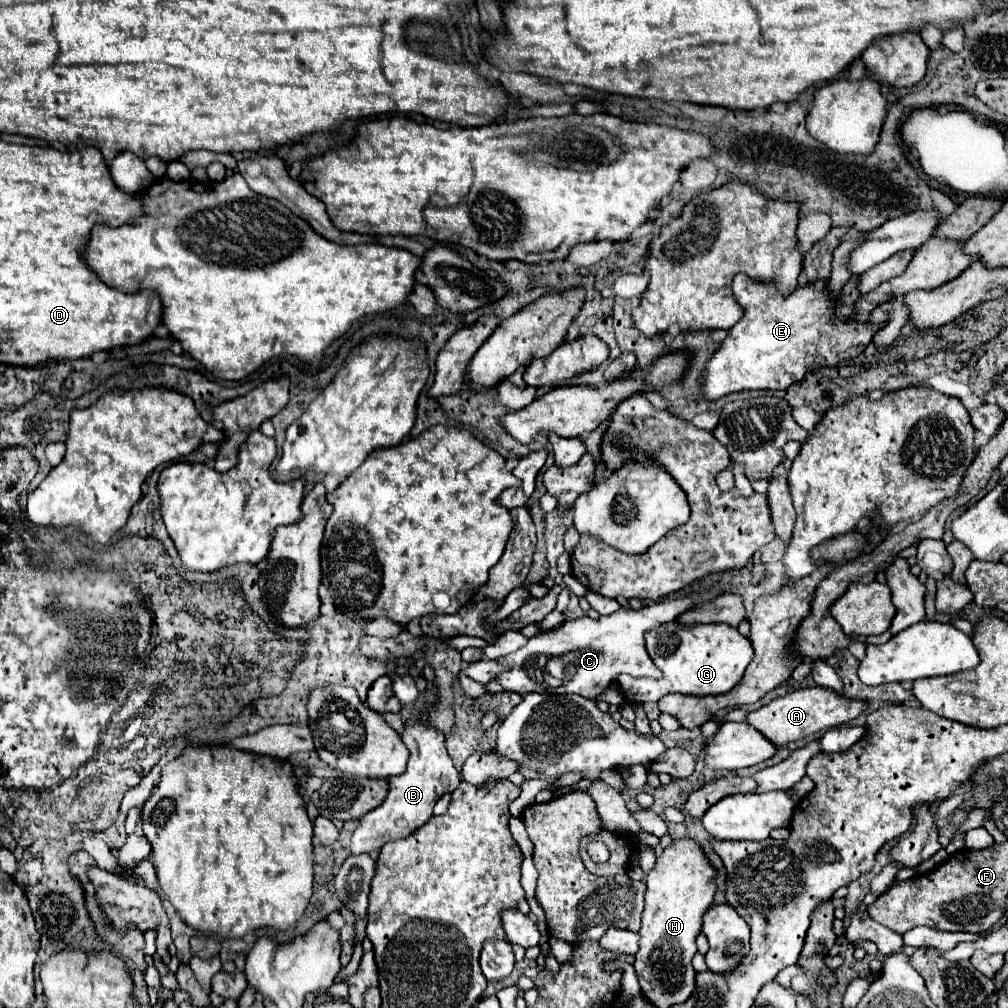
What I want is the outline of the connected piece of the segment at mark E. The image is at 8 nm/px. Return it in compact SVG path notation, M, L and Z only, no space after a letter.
M738 273L732 281L732 293L736 303L744 309L744 315L706 363L700 381L702 399L716 401L744 389L786 389L800 383L806 373L812 371L812 365L808 365L812 359L808 357L810 353L822 353L822 365L860 355L872 341L878 325L854 321L832 325L830 309L834 307L834 299L826 297L824 285L824 281L816 281L782 297L772 285L754 283Z

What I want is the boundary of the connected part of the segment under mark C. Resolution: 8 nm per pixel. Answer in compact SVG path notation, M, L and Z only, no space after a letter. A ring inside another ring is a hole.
M712 589L712 591L694 593L694 595L682 597L682 599L656 601L656 603L642 607L640 611L618 609L612 615L600 617L598 621L594 621L586 615L580 619L574 619L574 621L566 621L552 631L544 631L544 633L528 639L528 643L522 649L518 649L516 653L498 657L496 661L500 665L504 665L506 671L496 675L496 681L504 687L504 691L514 691L520 695L526 695L532 691L536 691L536 693L578 693L586 699L596 699L622 673L628 673L634 677L660 677L662 671L658 671L658 667L652 663L650 655L646 653L644 633L650 627L656 627L658 623L674 621L678 617L678 613L682 613L684 609L688 609L700 601L710 601L716 595L720 595L720 593ZM566 655L568 655L568 679L562 681L548 673L548 661L554 657L558 659L558 657L566 657Z

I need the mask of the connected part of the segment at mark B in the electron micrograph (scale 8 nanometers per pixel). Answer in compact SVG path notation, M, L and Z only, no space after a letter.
M412 719L406 723L402 741L410 749L408 767L402 775L390 779L390 795L384 799L384 803L360 819L358 827L352 833L350 855L368 853L376 857L386 843L408 839L432 817L436 801L444 793L452 793L460 783L460 773L456 771L444 747L444 733L422 725L420 719Z

